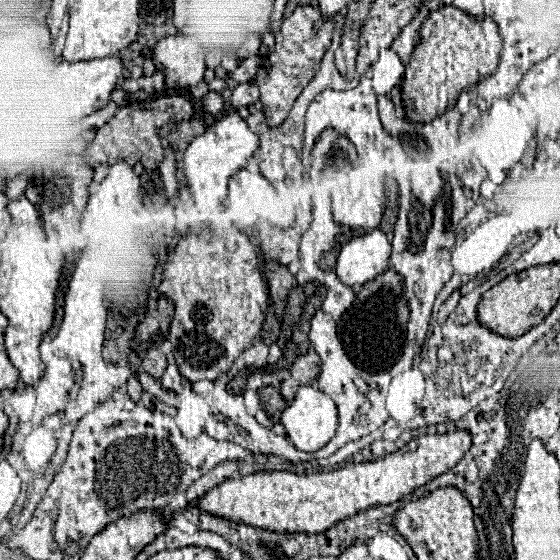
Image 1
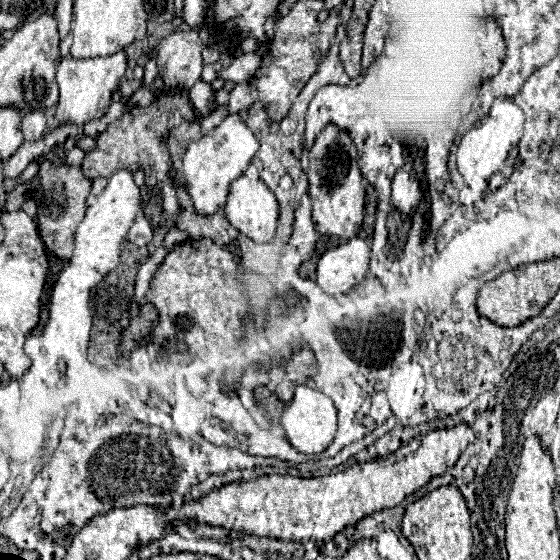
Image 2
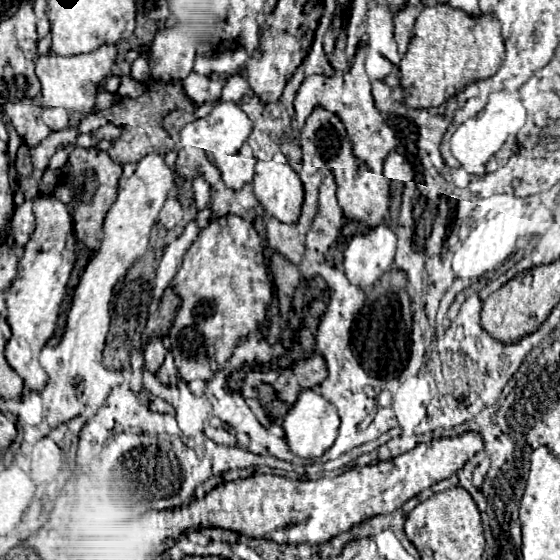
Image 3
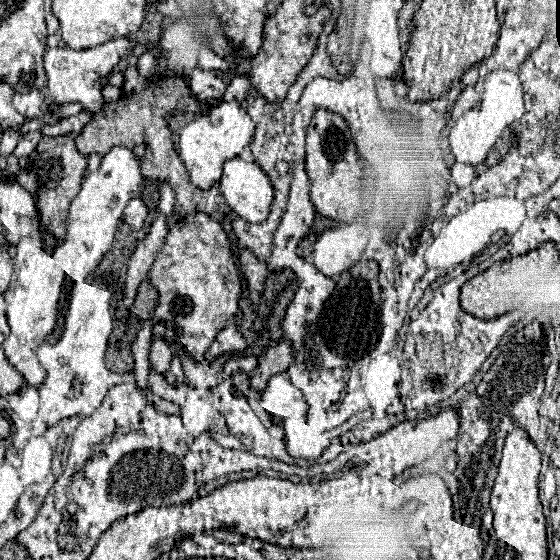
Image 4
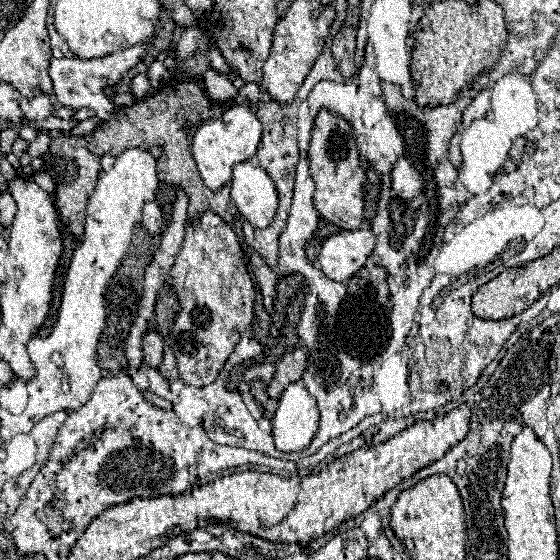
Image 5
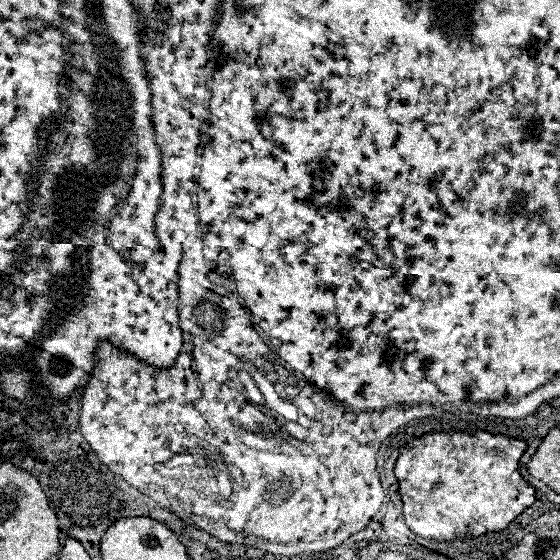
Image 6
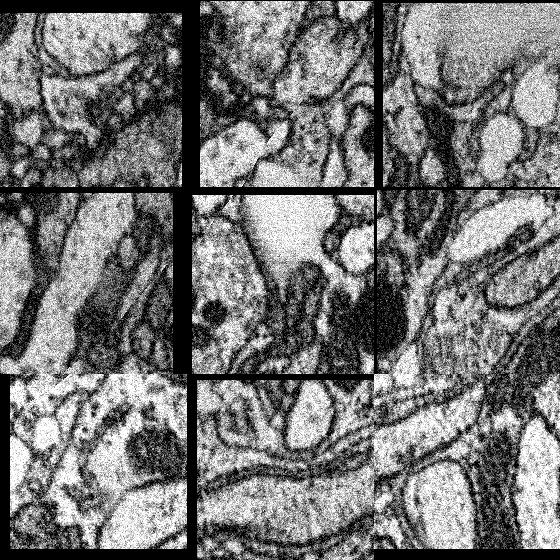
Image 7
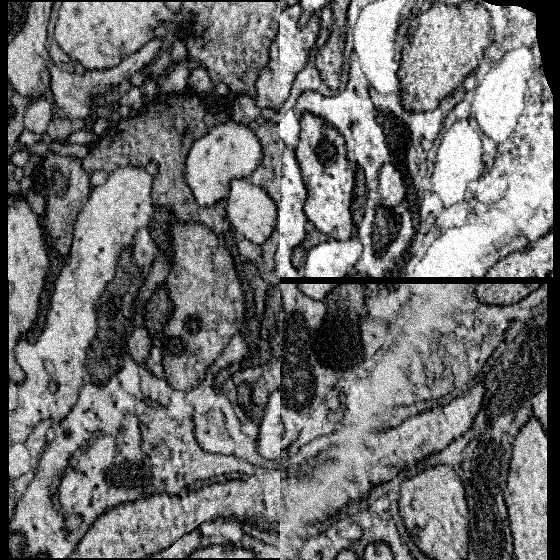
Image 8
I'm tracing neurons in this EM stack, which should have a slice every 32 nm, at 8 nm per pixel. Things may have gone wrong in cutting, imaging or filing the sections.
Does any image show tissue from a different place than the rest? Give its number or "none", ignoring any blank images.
6

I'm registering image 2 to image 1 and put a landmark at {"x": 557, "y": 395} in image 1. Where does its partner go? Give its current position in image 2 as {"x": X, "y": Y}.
{"x": 555, "y": 389}

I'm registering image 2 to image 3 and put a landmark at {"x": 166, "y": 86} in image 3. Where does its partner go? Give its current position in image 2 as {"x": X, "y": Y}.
{"x": 174, "y": 94}

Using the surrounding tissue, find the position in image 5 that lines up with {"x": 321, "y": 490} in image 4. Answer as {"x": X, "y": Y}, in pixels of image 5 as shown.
{"x": 308, "y": 484}

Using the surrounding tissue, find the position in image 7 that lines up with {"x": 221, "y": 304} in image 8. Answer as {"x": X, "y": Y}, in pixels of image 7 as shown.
{"x": 242, "y": 291}

